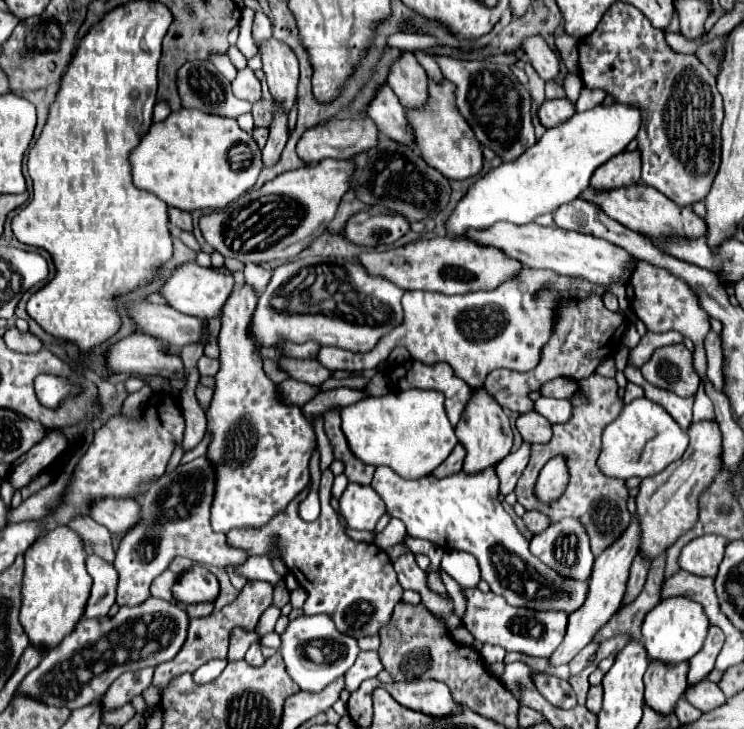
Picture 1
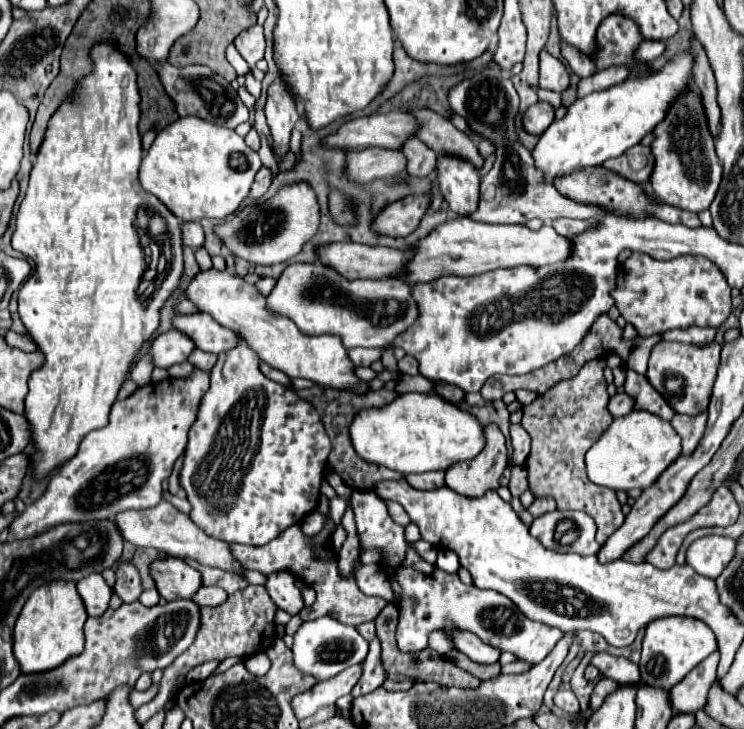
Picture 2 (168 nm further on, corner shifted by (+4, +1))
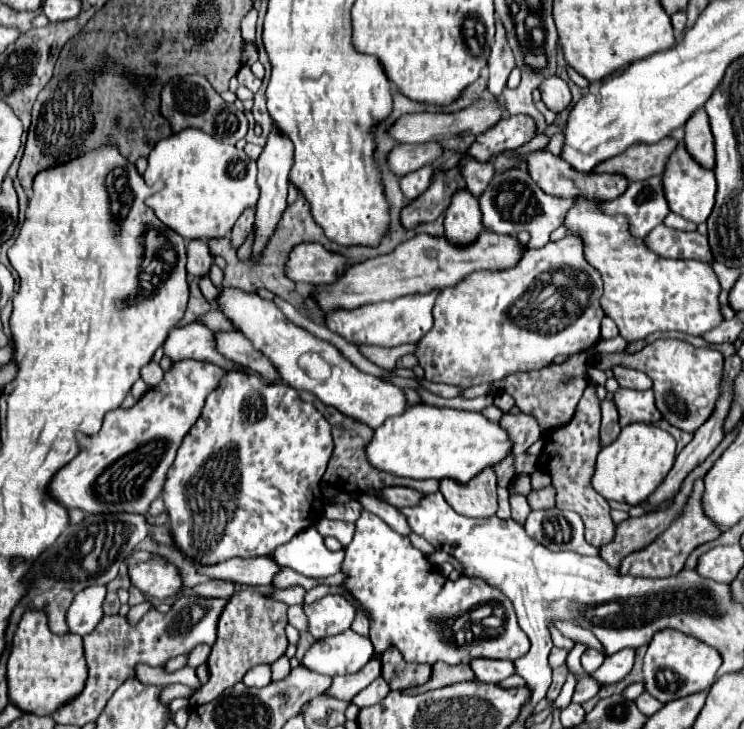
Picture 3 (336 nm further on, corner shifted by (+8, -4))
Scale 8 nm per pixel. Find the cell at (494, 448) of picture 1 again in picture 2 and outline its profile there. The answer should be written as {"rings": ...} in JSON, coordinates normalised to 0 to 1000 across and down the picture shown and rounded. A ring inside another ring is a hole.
{"rings":[[[667,582],[653,584],[653,612],[651,617],[634,631],[634,634],[616,634],[599,645],[599,667],[610,675],[626,680],[626,683],[645,683],[656,672],[672,669],[672,653],[677,642],[683,639],[683,623],[680,623],[680,604]]]}

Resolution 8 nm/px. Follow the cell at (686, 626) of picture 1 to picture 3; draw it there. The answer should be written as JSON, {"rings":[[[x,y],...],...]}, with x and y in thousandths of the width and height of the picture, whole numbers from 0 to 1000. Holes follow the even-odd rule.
{"rings":[[[890,863],[876,874],[871,893],[866,898],[866,918],[863,918],[866,940],[879,959],[898,964],[957,942],[957,937],[962,934],[962,920],[968,909],[970,909],[968,896],[960,888],[949,885],[946,879],[906,863]]]}

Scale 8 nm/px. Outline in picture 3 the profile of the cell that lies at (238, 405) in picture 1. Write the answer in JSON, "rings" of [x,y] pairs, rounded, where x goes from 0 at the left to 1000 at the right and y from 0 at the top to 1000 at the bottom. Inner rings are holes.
{"rings":[[[304,509],[293,531],[280,542],[272,569],[247,599],[218,671],[239,753],[272,775],[296,772],[317,761],[363,761],[374,748],[435,709],[430,660],[446,616],[444,580],[419,553],[409,553],[401,536],[384,531],[384,525],[355,528],[331,509]]]}

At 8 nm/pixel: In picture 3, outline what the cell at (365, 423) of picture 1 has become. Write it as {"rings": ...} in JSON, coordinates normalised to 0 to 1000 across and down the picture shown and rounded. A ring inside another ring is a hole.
{"rings":[[[575,553],[548,556],[540,569],[524,572],[503,588],[500,605],[492,608],[489,621],[500,641],[551,657],[613,657],[629,663],[642,646],[667,638],[688,616],[680,591],[656,578],[648,567],[586,558]]]}

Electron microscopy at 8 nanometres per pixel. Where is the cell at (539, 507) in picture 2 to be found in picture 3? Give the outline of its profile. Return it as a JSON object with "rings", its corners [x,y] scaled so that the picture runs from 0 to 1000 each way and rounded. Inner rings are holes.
{"rings":[[[739,665],[726,671],[726,674],[715,674],[710,679],[712,698],[718,698],[718,701],[723,701],[723,698],[742,698],[745,695],[745,679],[747,679],[747,674]]]}

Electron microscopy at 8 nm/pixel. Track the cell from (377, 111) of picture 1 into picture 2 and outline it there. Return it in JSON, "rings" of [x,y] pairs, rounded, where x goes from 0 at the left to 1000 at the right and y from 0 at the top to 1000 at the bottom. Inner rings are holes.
{"rings":[[[559,187],[551,189],[540,200],[540,209],[548,219],[548,239],[559,244],[573,244],[586,230],[586,209],[578,206],[570,195],[565,195]]]}

